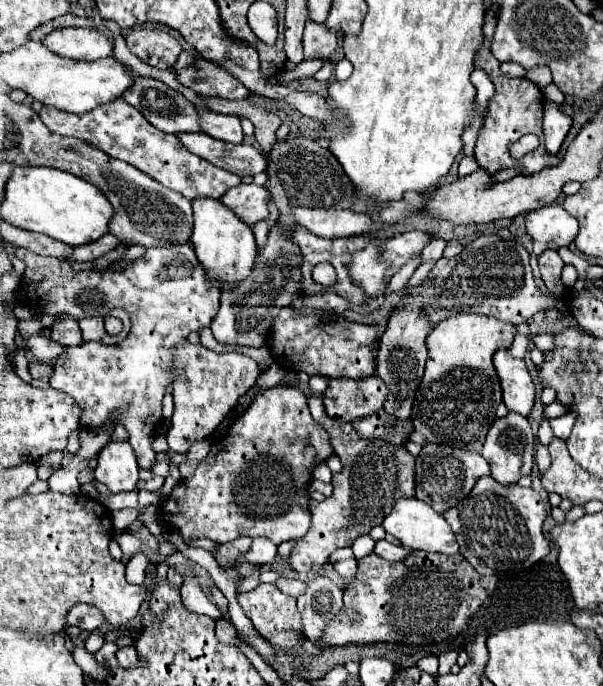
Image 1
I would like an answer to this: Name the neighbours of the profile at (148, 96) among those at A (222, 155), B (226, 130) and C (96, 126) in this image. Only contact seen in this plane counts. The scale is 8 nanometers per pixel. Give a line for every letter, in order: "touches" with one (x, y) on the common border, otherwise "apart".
A: touches (188, 132)
B: touches (200, 119)
C: touches (146, 118)

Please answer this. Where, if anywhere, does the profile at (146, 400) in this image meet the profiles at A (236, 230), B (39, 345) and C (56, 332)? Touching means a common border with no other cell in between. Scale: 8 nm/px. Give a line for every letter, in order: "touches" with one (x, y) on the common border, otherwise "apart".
A: touches (204, 266)
B: touches (60, 356)
C: touches (67, 315)

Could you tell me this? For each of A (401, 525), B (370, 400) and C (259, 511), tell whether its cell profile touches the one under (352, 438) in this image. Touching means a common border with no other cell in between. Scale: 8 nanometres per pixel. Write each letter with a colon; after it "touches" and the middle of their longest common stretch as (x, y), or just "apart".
A: touches (394, 504)
B: touches (331, 416)
C: touches (320, 425)

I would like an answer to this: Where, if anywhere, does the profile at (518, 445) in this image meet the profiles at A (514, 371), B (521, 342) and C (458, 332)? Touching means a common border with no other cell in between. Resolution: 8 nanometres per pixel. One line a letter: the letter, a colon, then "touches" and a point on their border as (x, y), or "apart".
A: touches (519, 413)
B: apart
C: touches (486, 434)

